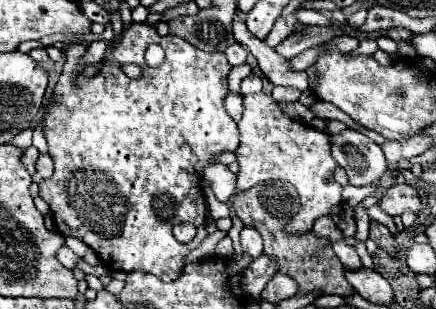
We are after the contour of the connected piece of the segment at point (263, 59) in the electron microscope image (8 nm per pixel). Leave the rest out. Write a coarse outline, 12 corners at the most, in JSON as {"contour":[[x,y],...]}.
{"contour":[[240,18],[234,38],[256,56],[272,84],[308,88],[304,72],[292,72],[288,60],[262,40],[252,38]]}

